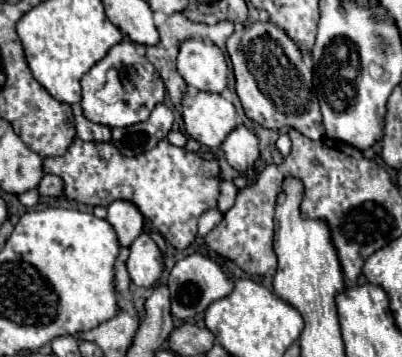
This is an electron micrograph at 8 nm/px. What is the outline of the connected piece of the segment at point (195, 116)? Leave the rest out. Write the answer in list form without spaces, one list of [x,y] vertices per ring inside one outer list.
[[[185,94],[181,112],[189,138],[213,150],[219,148],[229,136],[229,132],[239,126],[235,106],[221,94]]]

